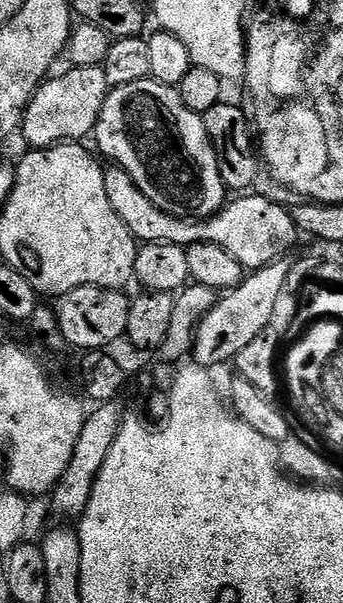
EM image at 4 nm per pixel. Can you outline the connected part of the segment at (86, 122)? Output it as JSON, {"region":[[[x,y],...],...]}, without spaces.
{"region":[[[102,65],[67,67],[64,73],[48,76],[23,110],[21,134],[31,149],[51,149],[55,145],[83,143],[94,134],[109,86]]]}

